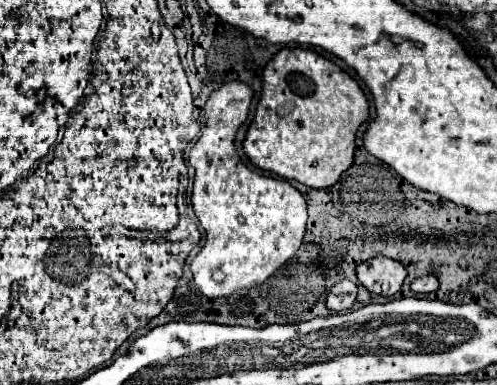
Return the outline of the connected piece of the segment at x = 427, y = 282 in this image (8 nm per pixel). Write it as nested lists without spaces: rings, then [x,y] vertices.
[[[433,275],[419,277],[419,279],[415,279],[415,281],[411,283],[411,291],[413,291],[413,293],[433,293],[433,291],[437,291],[437,287],[439,287],[439,281],[437,281],[437,277],[433,277]]]

